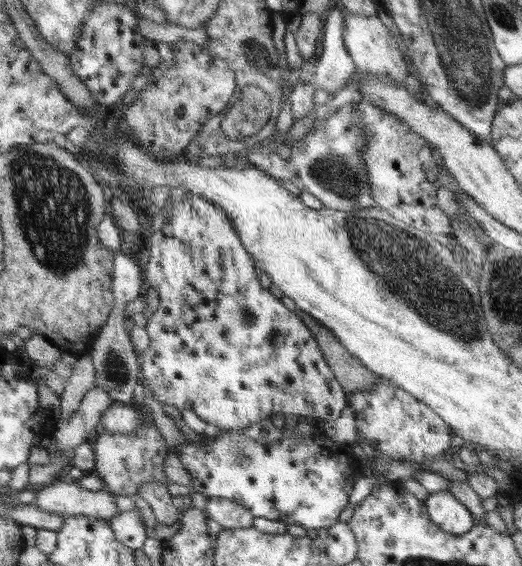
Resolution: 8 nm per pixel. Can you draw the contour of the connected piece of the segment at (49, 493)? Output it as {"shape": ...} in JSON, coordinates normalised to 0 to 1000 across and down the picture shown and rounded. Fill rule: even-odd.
{"shape":[[[107,850],[65,869],[71,873],[71,883],[67,883],[71,898],[123,912],[159,910],[186,915],[209,928],[220,908],[230,905],[220,875],[207,866],[178,869],[157,862],[148,853],[126,855]]]}

